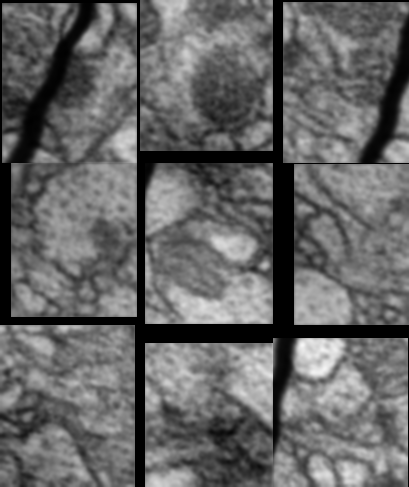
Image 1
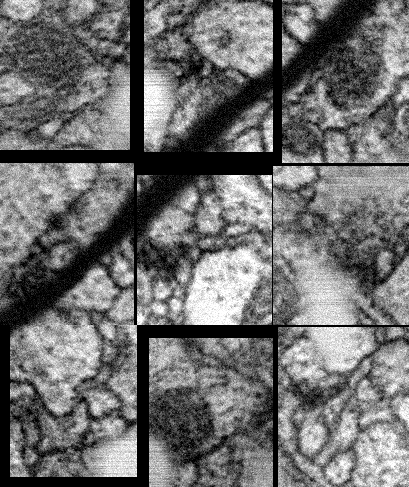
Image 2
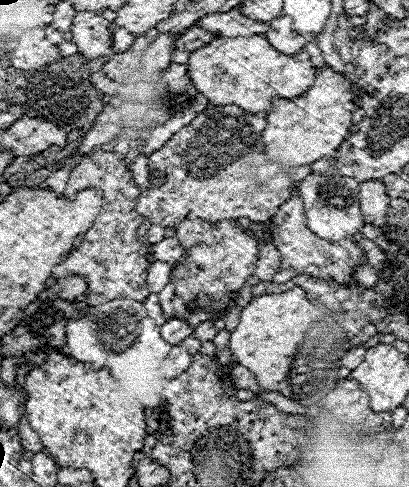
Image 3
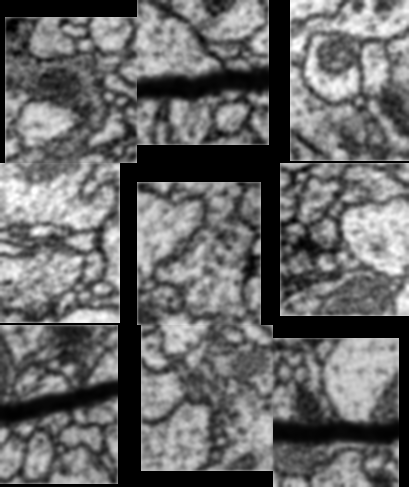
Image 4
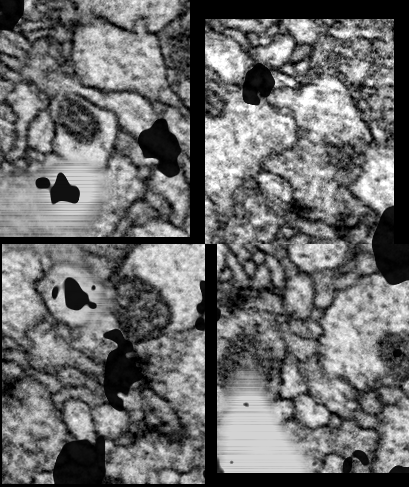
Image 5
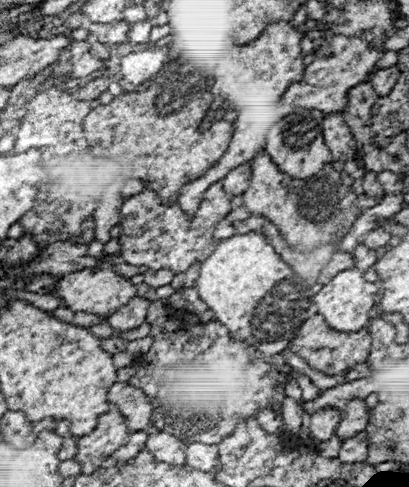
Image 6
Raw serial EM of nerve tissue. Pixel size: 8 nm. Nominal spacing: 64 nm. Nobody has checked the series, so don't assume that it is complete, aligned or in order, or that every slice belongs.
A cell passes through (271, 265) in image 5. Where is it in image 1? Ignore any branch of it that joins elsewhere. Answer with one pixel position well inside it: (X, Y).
(256, 1)

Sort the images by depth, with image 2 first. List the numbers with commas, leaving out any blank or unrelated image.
2, 3, 4, 6, 1, 5

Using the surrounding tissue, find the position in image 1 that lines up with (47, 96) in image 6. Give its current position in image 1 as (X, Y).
(52, 429)

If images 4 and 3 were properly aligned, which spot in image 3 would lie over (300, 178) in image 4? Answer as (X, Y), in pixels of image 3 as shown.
(151, 35)

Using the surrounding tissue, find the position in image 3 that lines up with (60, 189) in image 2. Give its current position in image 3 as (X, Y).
(73, 222)

